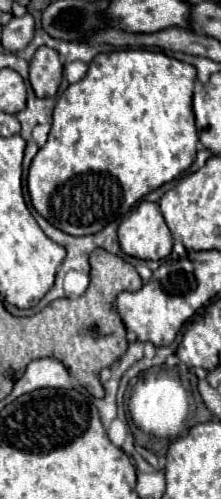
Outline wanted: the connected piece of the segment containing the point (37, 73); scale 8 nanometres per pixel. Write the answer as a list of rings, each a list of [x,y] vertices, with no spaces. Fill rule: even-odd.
[[[41,46],[29,62],[29,82],[39,98],[53,98],[63,78],[63,64],[53,48]]]

